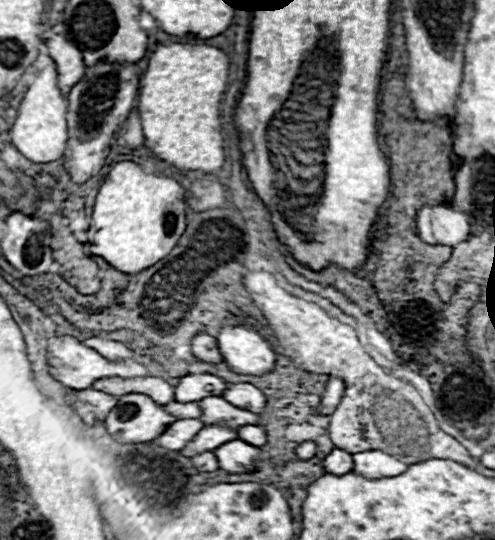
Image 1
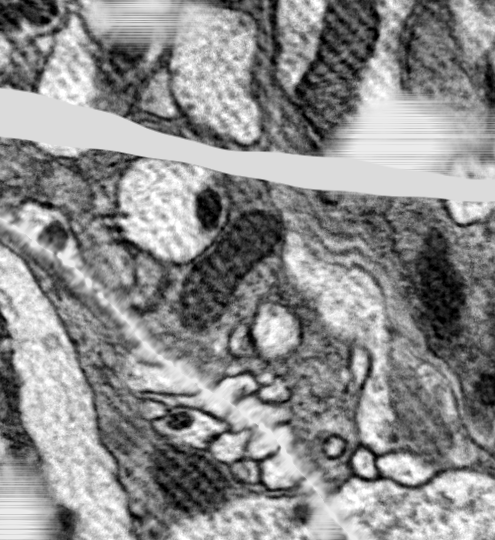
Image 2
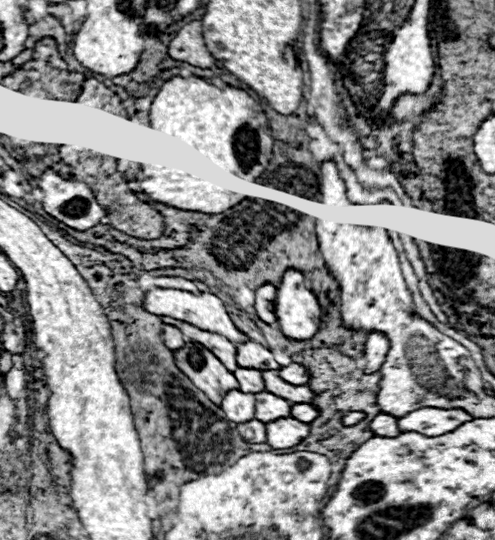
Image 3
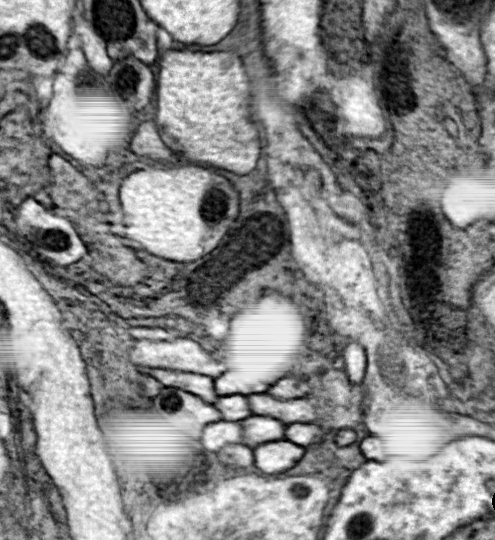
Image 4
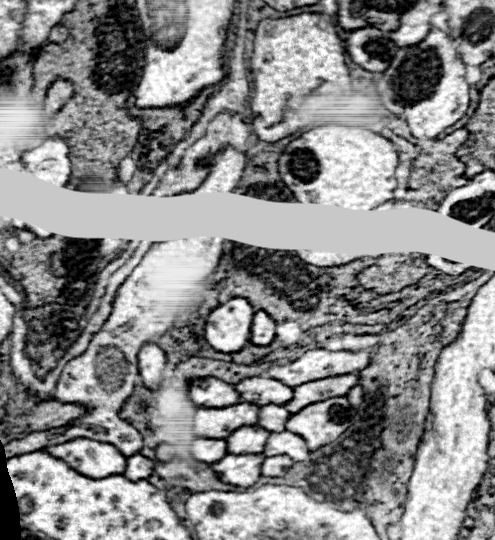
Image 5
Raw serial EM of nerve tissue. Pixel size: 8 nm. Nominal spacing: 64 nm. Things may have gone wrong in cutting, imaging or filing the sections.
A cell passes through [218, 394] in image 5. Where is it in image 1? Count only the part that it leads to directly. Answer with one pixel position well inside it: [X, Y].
[246, 397]

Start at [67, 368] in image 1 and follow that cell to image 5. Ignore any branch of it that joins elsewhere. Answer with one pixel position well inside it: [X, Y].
[316, 364]

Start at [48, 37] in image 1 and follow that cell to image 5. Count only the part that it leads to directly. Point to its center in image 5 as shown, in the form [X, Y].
[414, 24]

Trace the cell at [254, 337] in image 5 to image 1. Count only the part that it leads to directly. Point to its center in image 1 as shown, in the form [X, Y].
[204, 348]

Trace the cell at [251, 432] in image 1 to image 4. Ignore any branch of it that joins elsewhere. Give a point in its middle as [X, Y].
[303, 433]

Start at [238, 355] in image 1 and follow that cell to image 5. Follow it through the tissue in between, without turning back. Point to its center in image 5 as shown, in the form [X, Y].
[227, 329]

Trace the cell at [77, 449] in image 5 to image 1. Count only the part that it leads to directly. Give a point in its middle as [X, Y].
[376, 466]

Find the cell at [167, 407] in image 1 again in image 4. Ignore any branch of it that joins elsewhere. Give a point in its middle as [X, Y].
[234, 407]

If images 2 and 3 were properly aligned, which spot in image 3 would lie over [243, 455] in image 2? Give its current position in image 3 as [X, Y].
[250, 417]

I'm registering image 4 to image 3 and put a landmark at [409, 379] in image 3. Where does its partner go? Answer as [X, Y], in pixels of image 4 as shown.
[387, 398]

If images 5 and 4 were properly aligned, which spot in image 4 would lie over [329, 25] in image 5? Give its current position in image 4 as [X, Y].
[166, 59]

